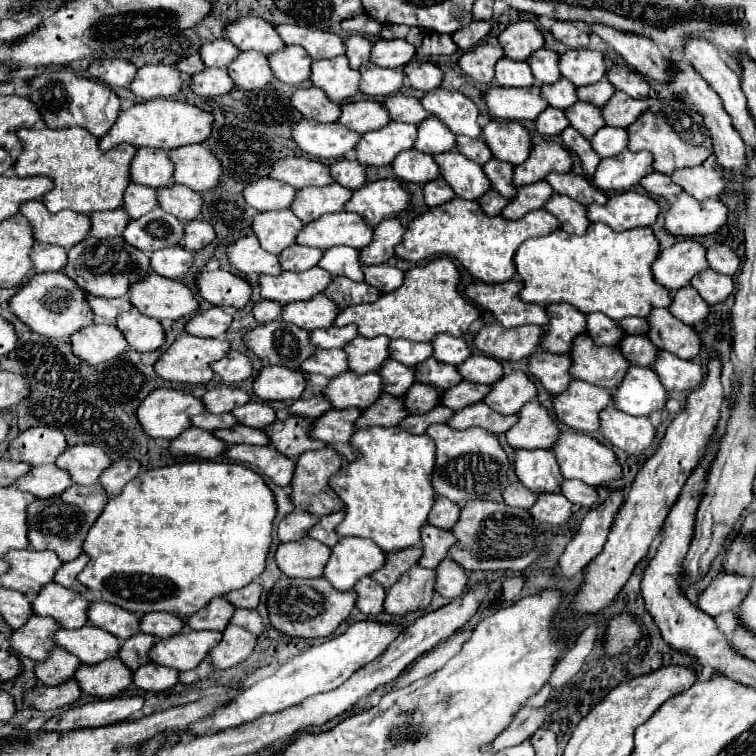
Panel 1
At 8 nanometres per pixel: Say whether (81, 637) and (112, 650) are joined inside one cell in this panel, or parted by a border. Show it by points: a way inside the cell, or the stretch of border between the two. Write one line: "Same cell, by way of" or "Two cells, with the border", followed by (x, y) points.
Same cell, by way of (98, 636)

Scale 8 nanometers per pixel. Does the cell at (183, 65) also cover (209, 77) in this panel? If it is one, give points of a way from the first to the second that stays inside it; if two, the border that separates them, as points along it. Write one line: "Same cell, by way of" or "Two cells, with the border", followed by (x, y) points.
Two cells, with the border (187, 79), (189, 77), (192, 77), (194, 74), (201, 72), (205, 67)

